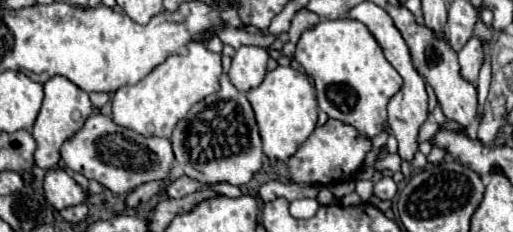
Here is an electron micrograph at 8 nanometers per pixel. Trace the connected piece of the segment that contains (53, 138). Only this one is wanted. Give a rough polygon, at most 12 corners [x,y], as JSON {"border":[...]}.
{"border":[[65,76],[43,84],[33,124],[35,164],[49,170],[61,144],[91,116],[89,94]]}

